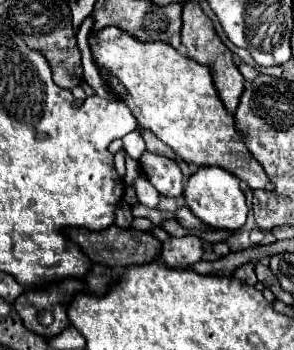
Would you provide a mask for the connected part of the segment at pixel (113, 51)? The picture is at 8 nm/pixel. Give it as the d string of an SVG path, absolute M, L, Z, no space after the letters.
M105 27L101 31L93 31L89 35L89 47L91 47L91 53L93 53L97 67L105 69L111 77L115 77L125 87L127 93L121 97L121 101L131 109L139 127L155 133L185 163L197 165L197 167L217 165L217 167L231 171L235 177L245 181L251 189L269 189L269 191L273 189L261 163L255 161L253 155L247 151L247 147L243 145L243 141L235 129L233 115L227 113L221 99L217 97L217 91L215 91L215 85L213 85L213 79L211 79L207 65L201 65L201 63L177 53L167 43L139 41L137 37L129 37L129 33L125 33L117 27Z

